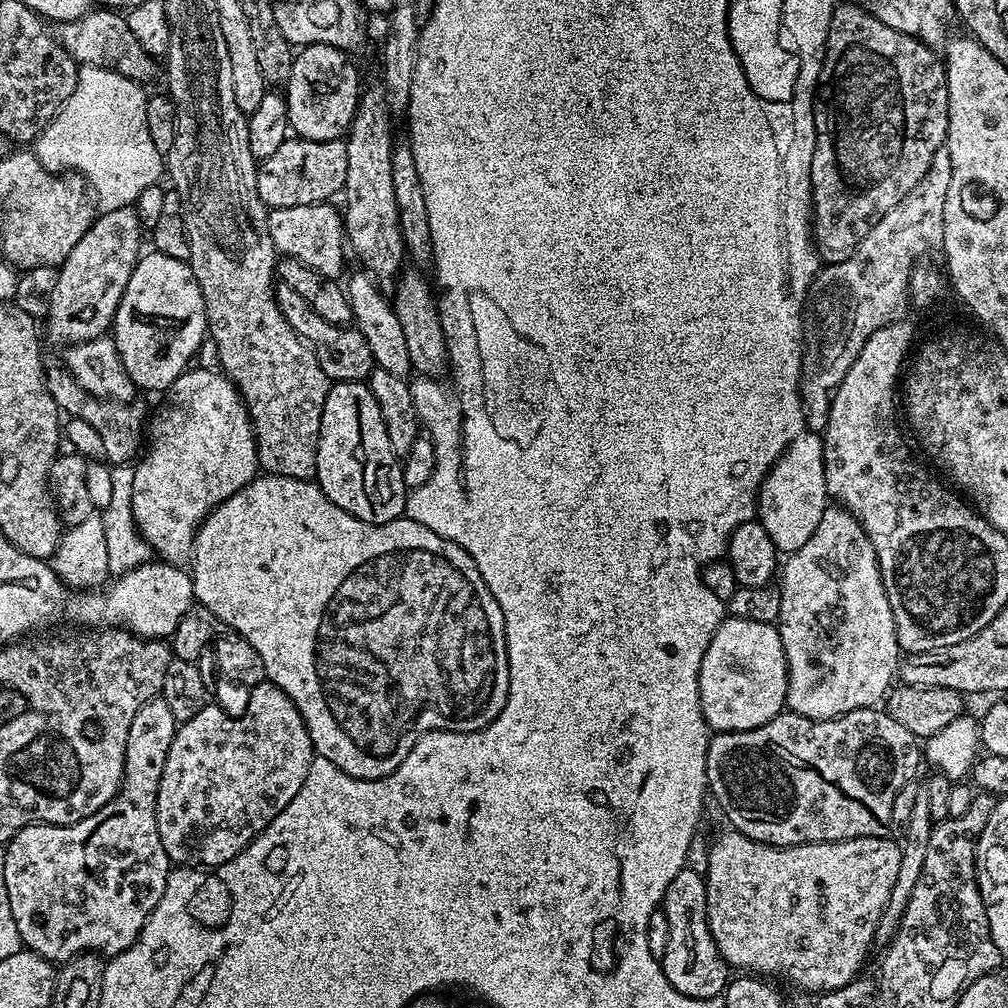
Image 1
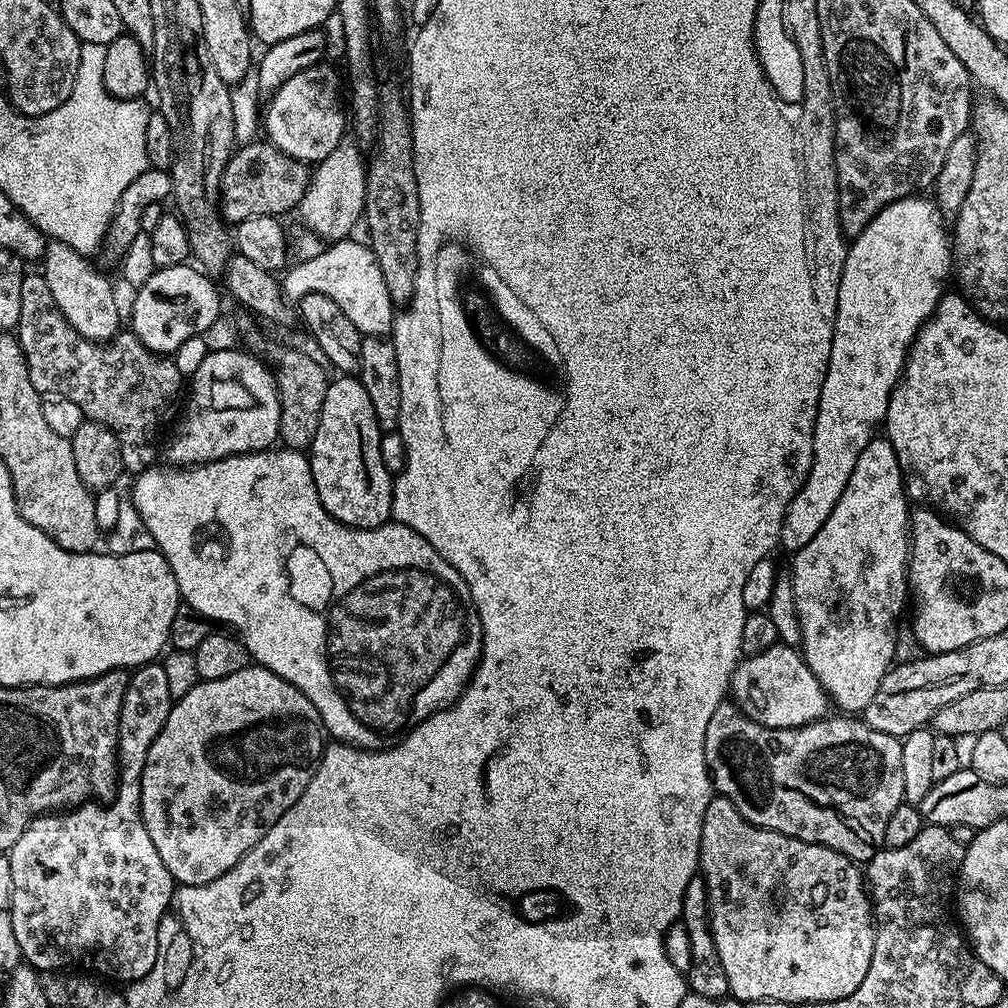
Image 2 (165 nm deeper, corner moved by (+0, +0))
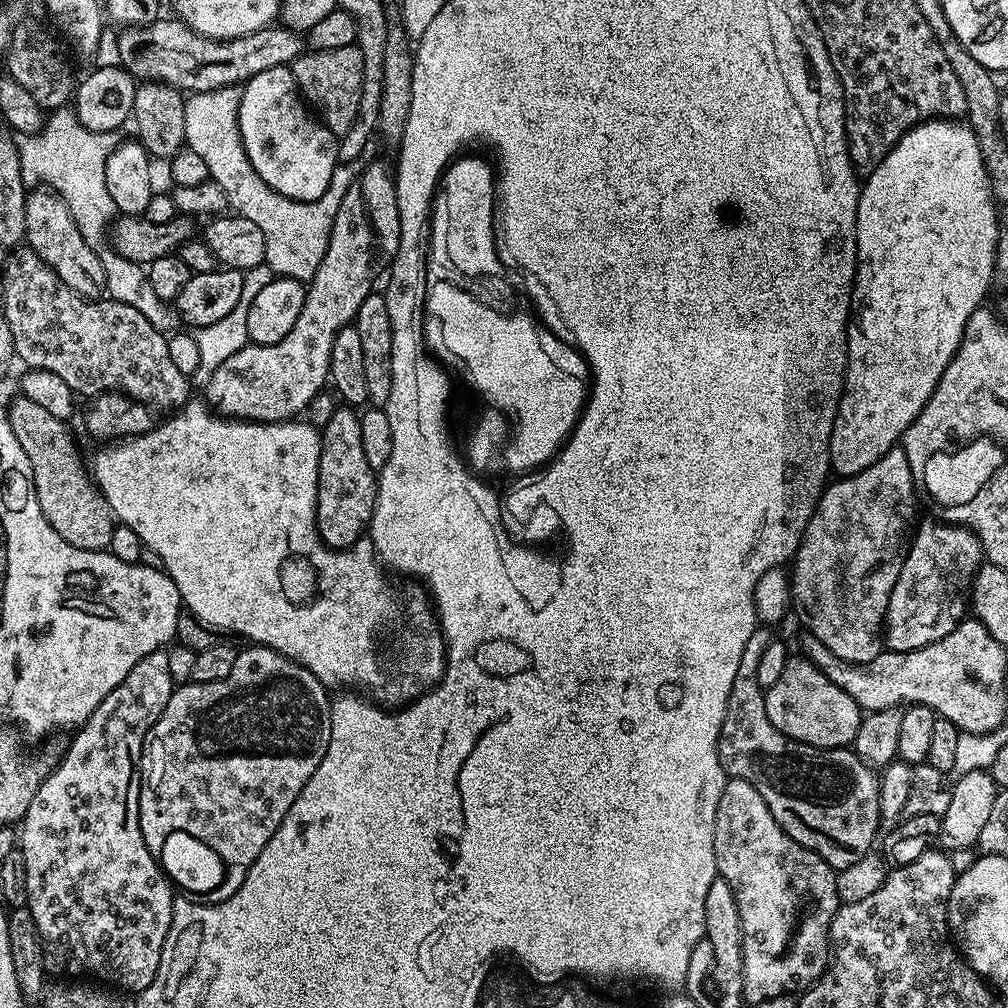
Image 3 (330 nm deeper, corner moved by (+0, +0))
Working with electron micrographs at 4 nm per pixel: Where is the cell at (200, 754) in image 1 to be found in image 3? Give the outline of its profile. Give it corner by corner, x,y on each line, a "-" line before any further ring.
248,646
245,652
244,649
237,651
234,670
230,670
230,674
222,678
222,682
189,682
173,687
170,702
166,702
166,710
162,710
158,722
154,722
154,726
146,734
144,748
140,751
140,829
150,854
156,859
156,865
193,902
219,903
233,896
238,886
242,886
250,866
254,866
258,854
262,854
262,846
270,842
282,818
286,818
290,806
294,806
294,798
302,794
302,786
310,782
310,774
318,770
318,762
322,762
329,742
329,689
322,682
318,682
318,678
314,678
308,668
302,667
300,661
286,658
273,648

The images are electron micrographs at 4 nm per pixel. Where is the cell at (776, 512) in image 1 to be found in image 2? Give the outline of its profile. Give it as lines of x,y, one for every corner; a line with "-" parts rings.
913,194
886,206
848,244
838,286
830,362
814,422
814,458
810,474
794,494
782,522
782,546
789,553
806,546
822,530
830,510
838,506
838,498
858,466
858,454
883,425
908,349
946,291
943,280
954,272
954,244
944,223
946,217
935,199

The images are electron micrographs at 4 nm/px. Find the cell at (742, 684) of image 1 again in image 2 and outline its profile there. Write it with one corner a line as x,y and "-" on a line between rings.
777,643
762,654
744,656
730,685
731,699
744,715
767,728
797,728
825,719
830,701
824,687
795,647

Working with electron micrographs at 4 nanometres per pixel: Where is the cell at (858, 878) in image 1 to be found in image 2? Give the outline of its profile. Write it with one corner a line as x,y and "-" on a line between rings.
716,794
713,795
710,806
706,806
706,814
702,814
698,872
703,876
704,885
708,891
708,923
712,925
712,937
714,946
718,950
718,962
722,962
722,970
726,970
731,999
741,1002
776,999
791,1006
802,1006
806,1002
834,1002
838,998
846,998
854,994
854,990
862,986
862,978
866,978
866,970
870,970
870,958
874,954
876,926
870,892
866,887
866,876
857,861
821,844
807,844
793,836
754,826
746,822
742,814
738,814
738,810
731,801

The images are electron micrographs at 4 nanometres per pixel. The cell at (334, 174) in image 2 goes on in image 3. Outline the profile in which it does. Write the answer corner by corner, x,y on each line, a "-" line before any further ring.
231,84
218,90
209,92
193,92
184,101
186,110
186,134
184,135
187,147
193,148
199,156
206,162
208,175
218,186
222,186
222,194
226,194
229,209
235,215
242,218
250,218
258,230
262,230
264,239
264,263
270,266
270,270
277,276
285,276
291,280
307,282
312,279
312,275
318,270
322,258
328,249
332,227
338,218
338,206
346,198
346,194
351,192
352,183
356,181
358,168
355,163
337,163
334,174
330,178
330,186
326,186
326,194
314,202
302,202
301,200
291,200
282,194
278,194
254,170
250,158
244,153
244,143
240,137
240,127
238,126
238,110
240,109
241,89
237,85

